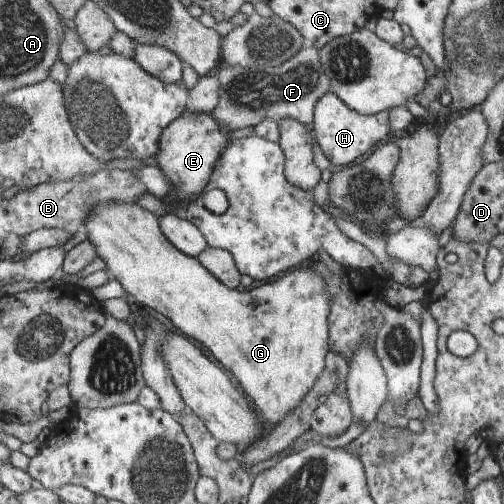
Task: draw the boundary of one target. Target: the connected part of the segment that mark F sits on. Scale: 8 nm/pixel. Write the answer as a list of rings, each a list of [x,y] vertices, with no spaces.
[[[315,46],[303,47],[295,58],[275,70],[223,64],[216,73],[221,82],[221,102],[212,115],[228,131],[255,128],[268,119],[280,123],[284,119],[293,118],[311,126],[315,123],[315,106],[331,91],[331,80],[323,70],[320,52]]]

